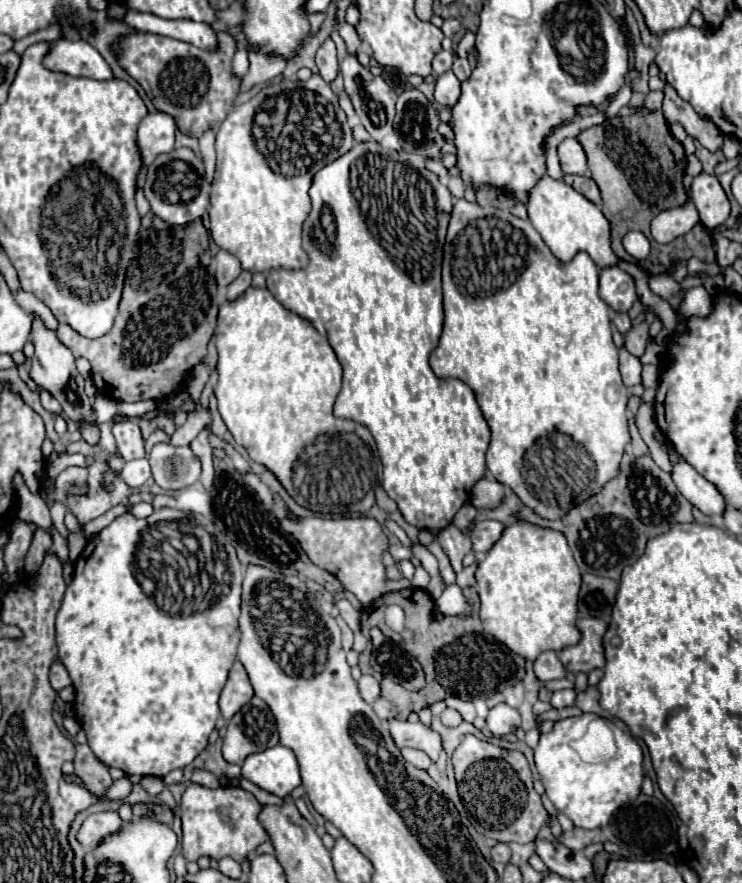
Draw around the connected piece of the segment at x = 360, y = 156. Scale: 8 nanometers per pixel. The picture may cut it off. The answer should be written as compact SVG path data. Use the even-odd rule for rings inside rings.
M366 141L366 143L356 143L346 155L338 157L324 169L320 169L314 175L312 187L310 187L310 199L312 199L312 213L304 221L304 235L302 235L302 245L308 251L310 263L306 269L300 271L284 271L284 269L274 269L268 275L268 291L292 313L300 315L302 319L307 319L320 334L328 333L328 341L332 349L336 351L340 365L344 369L344 381L342 389L336 397L334 405L334 415L336 417L348 417L360 425L366 425L372 433L372 437L378 443L378 453L384 465L384 479L382 487L388 493L390 499L396 501L400 513L404 519L418 527L418 529L430 529L430 531L440 531L448 527L456 515L456 511L470 499L470 489L474 487L474 481L478 477L486 475L486 463L484 455L490 445L490 427L482 417L482 411L474 399L474 393L468 385L456 379L438 379L434 371L430 369L430 353L438 347L440 335L442 335L442 325L444 325L444 309L442 309L442 251L444 251L444 241L446 241L446 229L450 223L450 209L452 209L452 195L446 185L438 181L434 173L430 173L424 167L416 167L410 161L406 161L402 155L398 155L392 149L384 149L380 143Z

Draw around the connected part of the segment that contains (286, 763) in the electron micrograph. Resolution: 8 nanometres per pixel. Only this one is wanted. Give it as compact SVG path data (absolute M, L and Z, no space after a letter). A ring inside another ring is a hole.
M282 745L250 755L242 765L242 777L282 799L302 783L294 751Z

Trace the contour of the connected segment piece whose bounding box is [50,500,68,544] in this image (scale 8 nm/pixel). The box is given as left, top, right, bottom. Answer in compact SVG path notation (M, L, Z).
M53 500L51 502L50 514L53 524L55 528L58 530L58 532L61 534L61 536L64 537L64 539L68 544L68 529L64 524L66 511L67 507L61 502L57 500Z

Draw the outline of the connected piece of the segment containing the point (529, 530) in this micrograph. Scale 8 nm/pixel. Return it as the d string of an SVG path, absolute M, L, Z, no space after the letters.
M528 523L508 525L498 543L488 551L488 557L478 565L476 581L478 581L476 589L480 595L482 625L510 651L522 655L528 661L534 661L546 649L560 653L562 649L576 645L580 641L582 633L576 621L578 621L578 593L582 577L562 533L540 529Z

